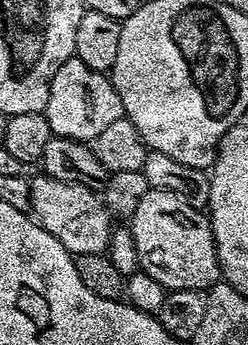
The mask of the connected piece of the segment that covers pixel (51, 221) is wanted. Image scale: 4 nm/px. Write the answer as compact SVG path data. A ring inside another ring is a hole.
M43 172L37 175L28 184L28 200L35 221L74 256L105 253L114 229L114 219L105 208L103 197L95 190L82 188L82 184L66 184L66 180L54 180Z

